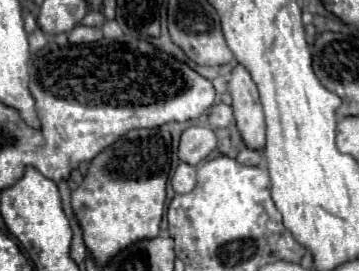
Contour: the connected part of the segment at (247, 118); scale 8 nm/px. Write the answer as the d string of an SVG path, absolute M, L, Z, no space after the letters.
M237 65L231 73L229 93L233 97L233 115L237 129L241 133L243 143L249 149L263 151L265 149L265 117L259 101L257 87L249 75L249 71Z

